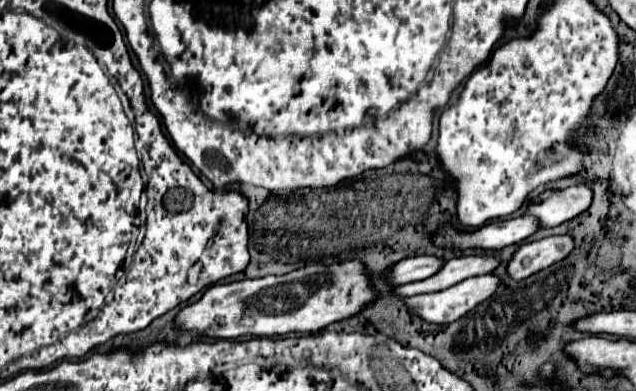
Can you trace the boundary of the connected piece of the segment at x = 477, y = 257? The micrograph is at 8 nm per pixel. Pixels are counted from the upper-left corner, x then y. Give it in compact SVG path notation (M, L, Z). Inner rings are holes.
M472 254L472 256L452 258L432 278L412 282L412 284L404 284L396 292L400 296L416 296L416 294L424 294L424 292L440 292L440 290L446 290L446 288L450 288L450 286L466 280L466 278L490 274L500 266L500 262L502 262L500 256L490 256L490 254Z

